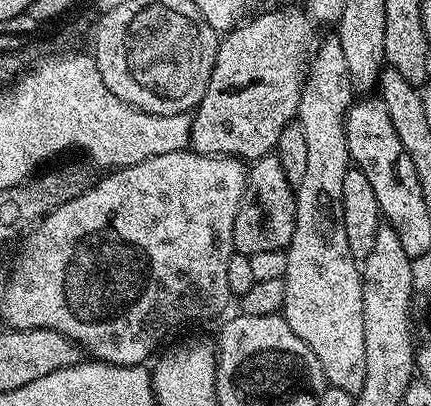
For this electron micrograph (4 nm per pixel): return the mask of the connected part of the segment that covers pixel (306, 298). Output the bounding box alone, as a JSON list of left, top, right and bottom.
[281,38,365,387]

